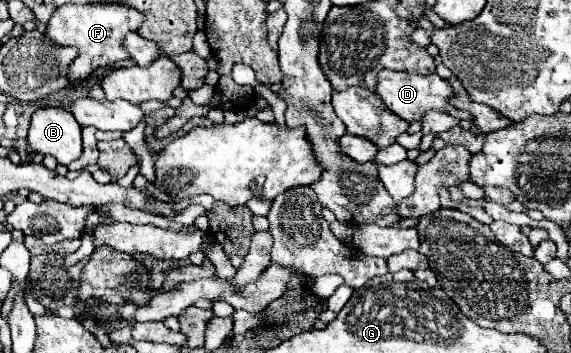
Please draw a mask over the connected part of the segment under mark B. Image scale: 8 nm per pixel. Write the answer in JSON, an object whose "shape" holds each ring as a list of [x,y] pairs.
{"shape":[[[39,108],[31,118],[29,146],[33,148],[33,152],[39,152],[43,156],[51,154],[59,164],[67,166],[81,156],[81,126],[65,108]]]}

